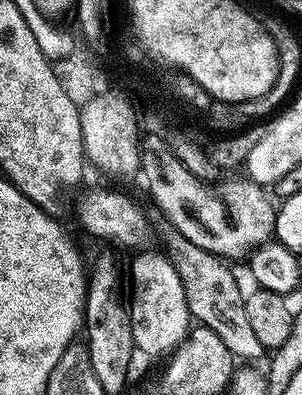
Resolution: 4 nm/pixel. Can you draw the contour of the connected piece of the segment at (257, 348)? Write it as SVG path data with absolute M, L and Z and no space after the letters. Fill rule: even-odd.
M176 233L170 236L168 254L183 281L190 316L200 326L219 333L223 345L227 345L229 352L238 360L257 361L253 359L261 358L264 360L267 349L259 345L250 323L247 322L246 292L241 291L240 285L237 284L237 279L233 276L232 269L229 268L232 266L222 256L213 255L207 249L199 249L199 245L187 241L187 237Z

